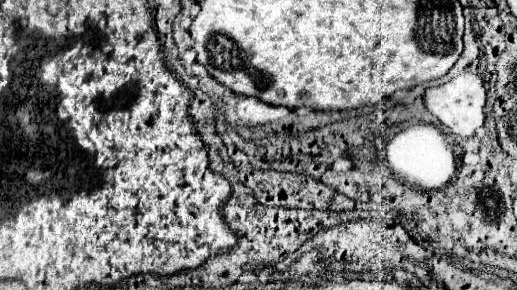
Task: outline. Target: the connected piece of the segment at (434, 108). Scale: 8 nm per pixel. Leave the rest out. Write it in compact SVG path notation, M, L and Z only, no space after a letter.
M464 72L464 74L456 76L456 78L452 78L450 82L446 82L446 84L428 88L424 92L424 104L456 136L470 138L484 126L484 118L486 118L486 114L484 114L486 90L484 90L484 84L482 84L478 74Z

